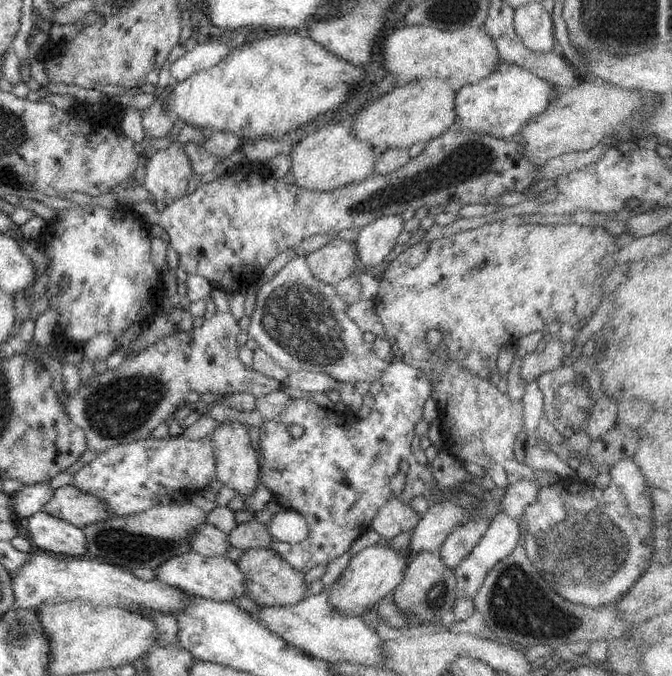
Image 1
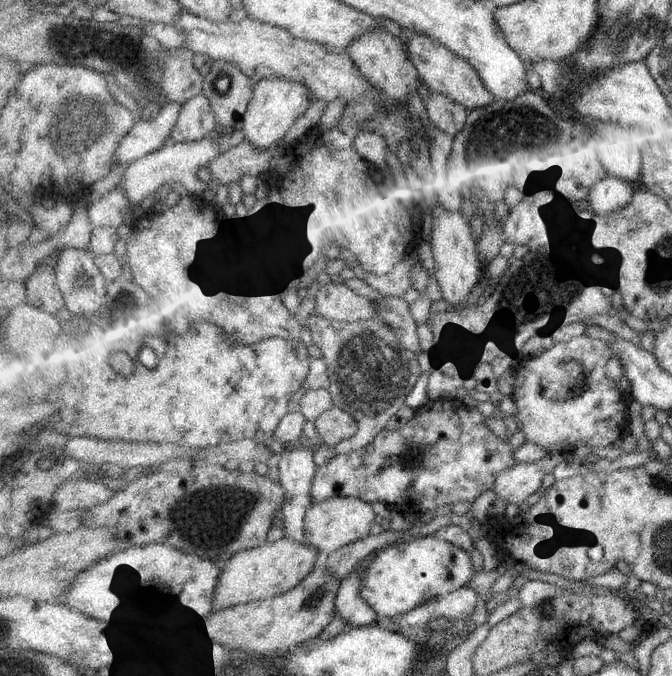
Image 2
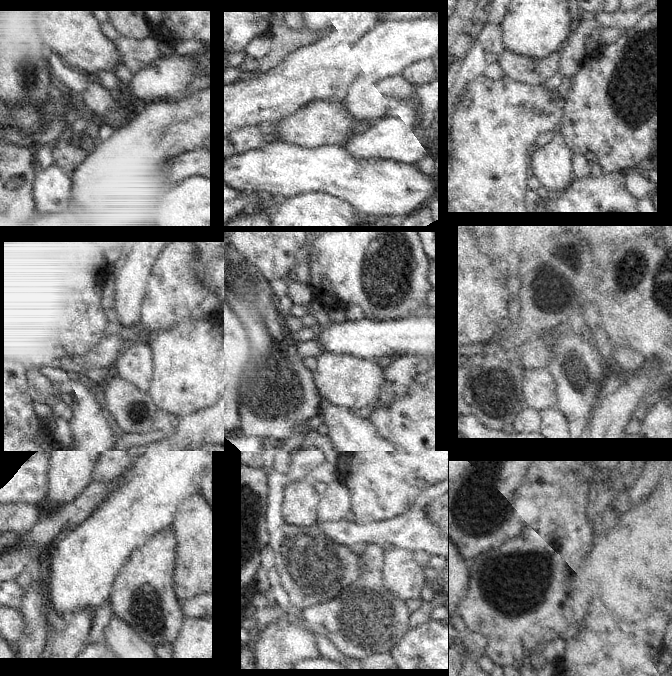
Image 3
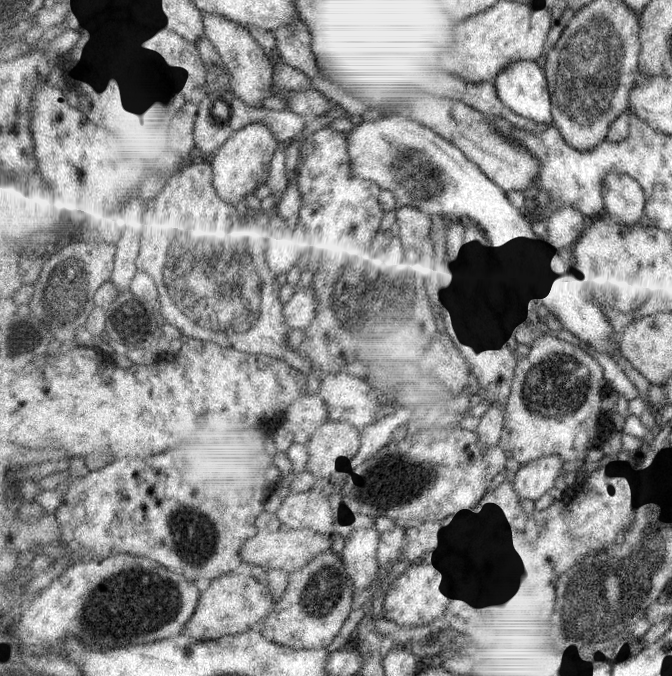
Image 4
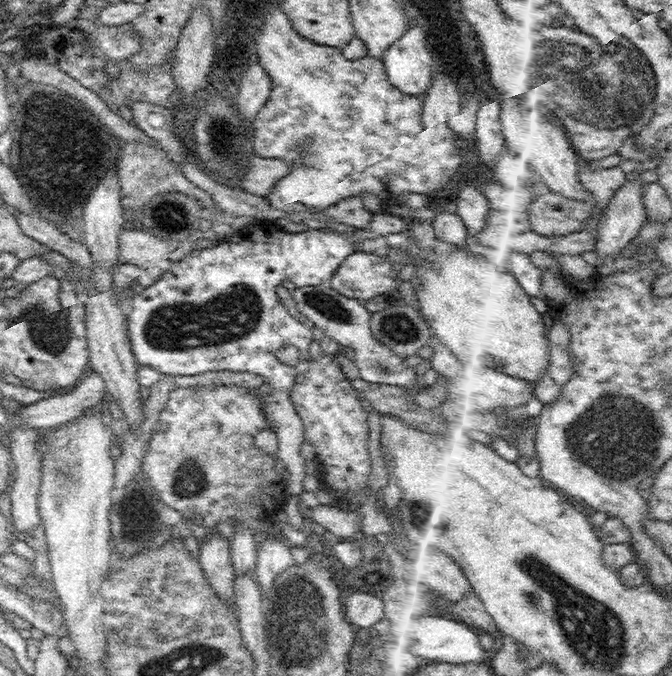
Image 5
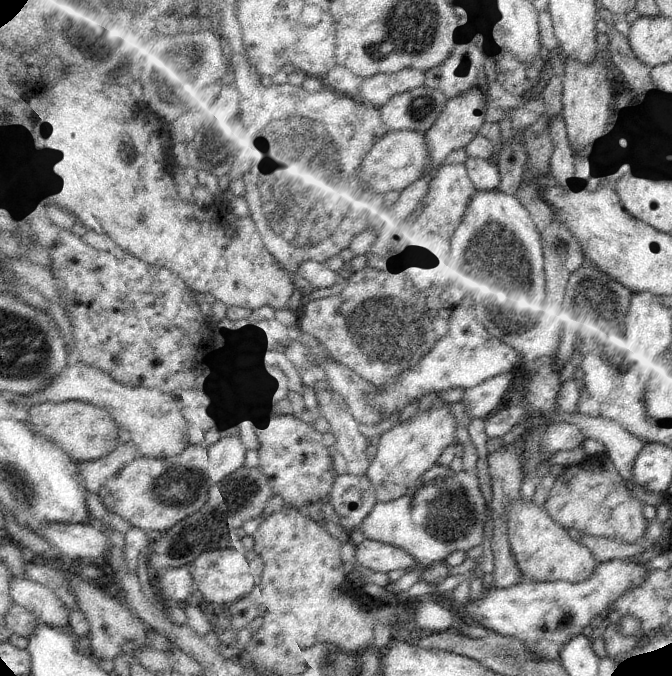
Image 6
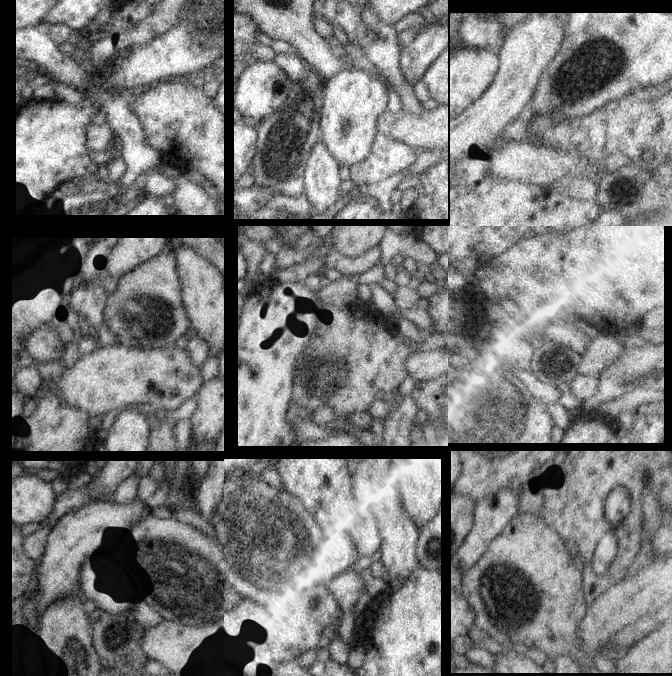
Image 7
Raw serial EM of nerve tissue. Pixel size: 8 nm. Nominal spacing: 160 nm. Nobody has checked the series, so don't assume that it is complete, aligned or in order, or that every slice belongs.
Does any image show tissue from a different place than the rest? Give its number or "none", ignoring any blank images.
5

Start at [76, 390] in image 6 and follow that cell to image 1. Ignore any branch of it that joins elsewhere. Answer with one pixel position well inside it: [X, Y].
[329, 158]

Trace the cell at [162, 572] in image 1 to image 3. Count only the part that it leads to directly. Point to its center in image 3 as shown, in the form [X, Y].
[378, 189]

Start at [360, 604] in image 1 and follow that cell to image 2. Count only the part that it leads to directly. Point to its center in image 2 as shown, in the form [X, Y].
[277, 104]

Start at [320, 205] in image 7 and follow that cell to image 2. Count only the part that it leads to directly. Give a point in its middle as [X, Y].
[356, 612]

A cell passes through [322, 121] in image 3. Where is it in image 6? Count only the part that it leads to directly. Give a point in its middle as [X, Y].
[589, 103]

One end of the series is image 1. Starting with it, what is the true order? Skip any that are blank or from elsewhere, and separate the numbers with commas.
1, 2, 3, 4, 6, 7

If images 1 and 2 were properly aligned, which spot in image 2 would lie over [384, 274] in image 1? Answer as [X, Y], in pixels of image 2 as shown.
[293, 410]

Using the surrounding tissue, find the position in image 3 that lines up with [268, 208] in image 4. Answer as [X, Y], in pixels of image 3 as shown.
[33, 406]

